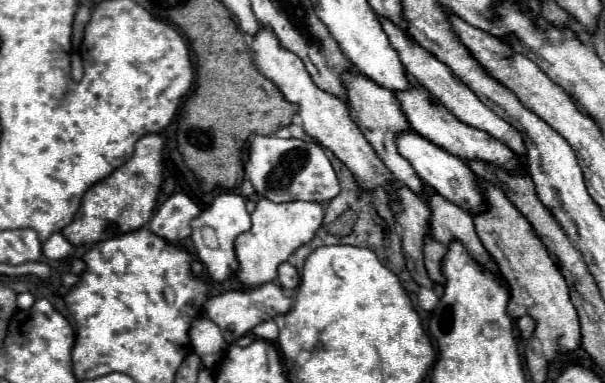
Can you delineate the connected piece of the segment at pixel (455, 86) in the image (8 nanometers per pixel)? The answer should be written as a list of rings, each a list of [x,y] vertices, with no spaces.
[[[379,17],[379,23],[383,27],[383,31],[387,33],[389,37],[389,43],[391,47],[397,51],[403,67],[407,69],[407,73],[411,73],[435,99],[439,99],[459,121],[475,127],[475,129],[483,129],[487,131],[491,137],[499,139],[501,143],[505,143],[509,149],[513,149],[515,153],[525,153],[525,145],[523,145],[523,139],[519,135],[517,129],[513,129],[507,121],[503,121],[501,117],[497,117],[487,105],[483,105],[477,95],[445,65],[441,63],[437,57],[433,57],[433,53],[429,53],[425,47],[421,47],[417,41],[413,41],[399,25],[395,25],[391,19],[385,19],[385,17]]]

